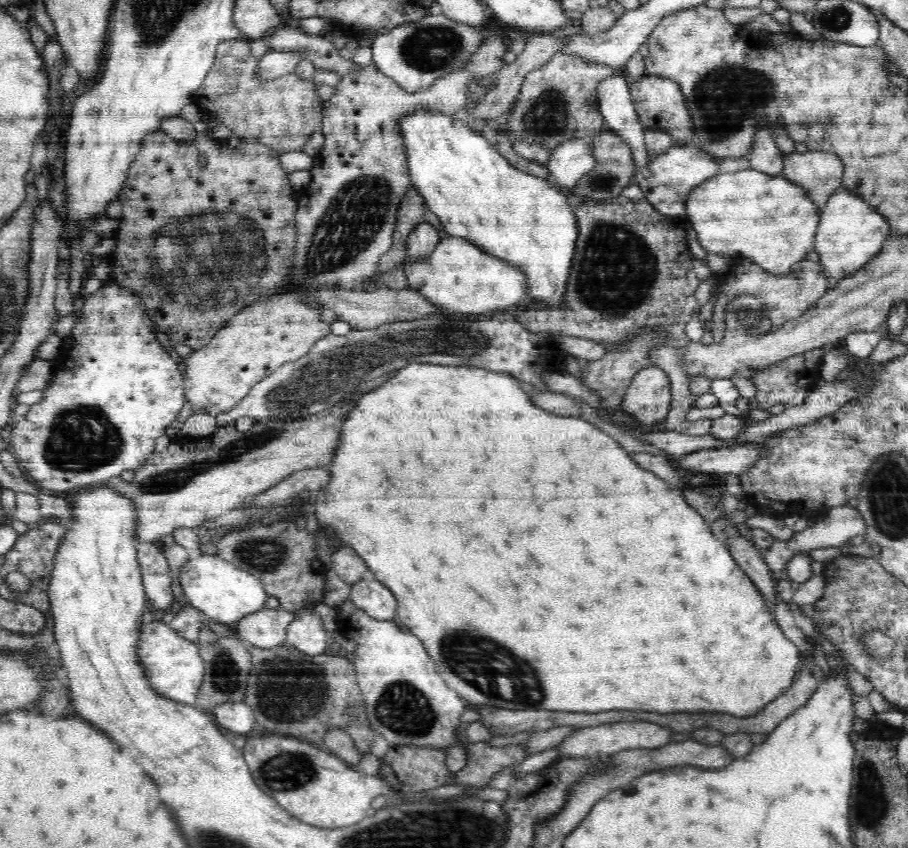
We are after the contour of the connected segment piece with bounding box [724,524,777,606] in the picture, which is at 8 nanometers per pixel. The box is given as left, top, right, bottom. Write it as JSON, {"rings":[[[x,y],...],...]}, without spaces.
{"rings":[[[728,524],[724,532],[725,542],[732,553],[733,559],[748,573],[762,594],[765,594],[770,601],[773,600],[773,606],[776,606],[776,583],[764,562],[762,551],[758,550],[744,537],[741,537],[736,530],[736,525]]]}

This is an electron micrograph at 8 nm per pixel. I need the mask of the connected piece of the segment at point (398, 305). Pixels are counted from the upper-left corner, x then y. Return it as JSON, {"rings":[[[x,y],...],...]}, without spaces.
{"rings":[[[387,286],[378,288],[372,292],[364,292],[357,289],[344,290],[340,288],[322,288],[318,294],[312,296],[312,301],[322,304],[322,309],[332,310],[337,314],[337,320],[348,322],[354,330],[366,330],[376,328],[387,321],[418,320],[426,318],[428,314],[438,312],[438,308],[431,306],[426,298],[410,289],[394,290]]]}

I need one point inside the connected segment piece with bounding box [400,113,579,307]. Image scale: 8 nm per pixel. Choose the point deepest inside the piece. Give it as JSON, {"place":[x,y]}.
{"place":[476,193]}

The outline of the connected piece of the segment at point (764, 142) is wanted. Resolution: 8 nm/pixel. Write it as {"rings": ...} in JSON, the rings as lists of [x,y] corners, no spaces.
{"rings":[[[760,126],[750,155],[750,168],[769,175],[778,175],[783,169],[783,155],[776,146],[774,134],[765,126]]]}

